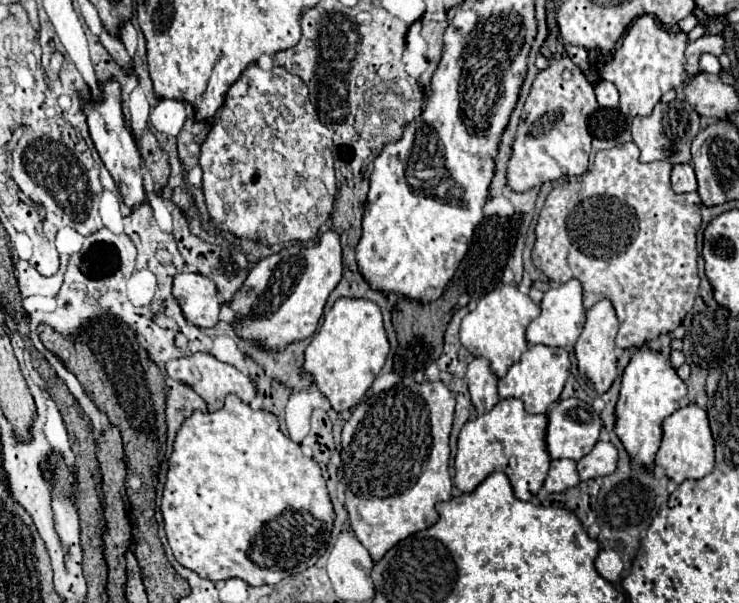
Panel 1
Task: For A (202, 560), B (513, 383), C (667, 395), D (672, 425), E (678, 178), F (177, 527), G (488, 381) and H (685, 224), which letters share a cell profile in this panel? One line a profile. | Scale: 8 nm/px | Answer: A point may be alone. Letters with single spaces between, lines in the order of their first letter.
A F
B
C
D
E
G
H

